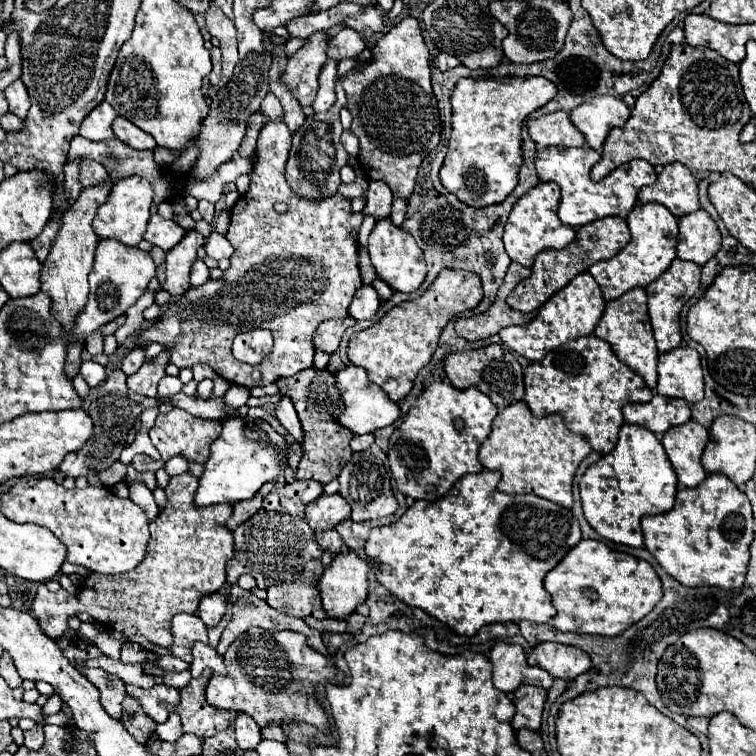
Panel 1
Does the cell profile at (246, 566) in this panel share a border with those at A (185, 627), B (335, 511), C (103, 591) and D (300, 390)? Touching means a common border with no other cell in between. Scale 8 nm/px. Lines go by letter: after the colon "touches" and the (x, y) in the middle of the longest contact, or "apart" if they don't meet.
A: apart
B: touches (305, 515)
C: touches (231, 557)
D: touches (311, 480)

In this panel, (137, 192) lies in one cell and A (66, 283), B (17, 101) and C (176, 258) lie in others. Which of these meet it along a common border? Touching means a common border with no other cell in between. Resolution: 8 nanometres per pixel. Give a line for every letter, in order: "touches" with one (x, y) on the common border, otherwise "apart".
A: touches (97, 211)
B: apart
C: apart

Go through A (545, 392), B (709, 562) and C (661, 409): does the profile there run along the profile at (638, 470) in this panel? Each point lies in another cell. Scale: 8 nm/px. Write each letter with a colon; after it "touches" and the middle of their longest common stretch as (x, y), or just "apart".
A: touches (616, 441)
B: touches (656, 514)
C: touches (642, 426)

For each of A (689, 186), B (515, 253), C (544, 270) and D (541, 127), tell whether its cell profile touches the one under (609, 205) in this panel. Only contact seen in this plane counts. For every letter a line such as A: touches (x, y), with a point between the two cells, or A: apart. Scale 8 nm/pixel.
A: touches (645, 186)
B: touches (559, 203)
C: touches (601, 218)
D: touches (561, 146)

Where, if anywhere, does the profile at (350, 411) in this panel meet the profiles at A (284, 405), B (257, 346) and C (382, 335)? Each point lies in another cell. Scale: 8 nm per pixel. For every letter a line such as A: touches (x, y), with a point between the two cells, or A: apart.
A: apart
B: apart
C: touches (375, 382)

